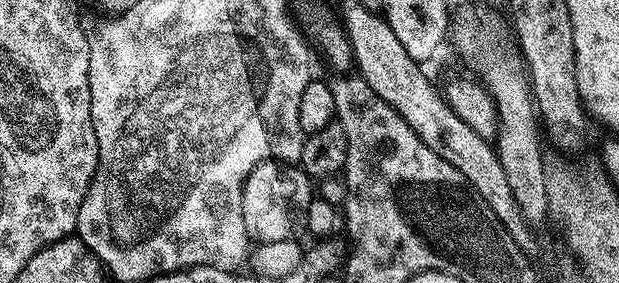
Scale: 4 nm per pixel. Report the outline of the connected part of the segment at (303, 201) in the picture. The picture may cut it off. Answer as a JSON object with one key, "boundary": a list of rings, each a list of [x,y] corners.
{"boundary":[[[265,161],[256,166],[244,186],[242,193],[242,217],[246,221],[246,233],[253,244],[270,241],[296,239],[299,231],[306,228],[306,213],[314,198],[314,183],[307,172],[296,165],[285,165],[279,161]]]}

